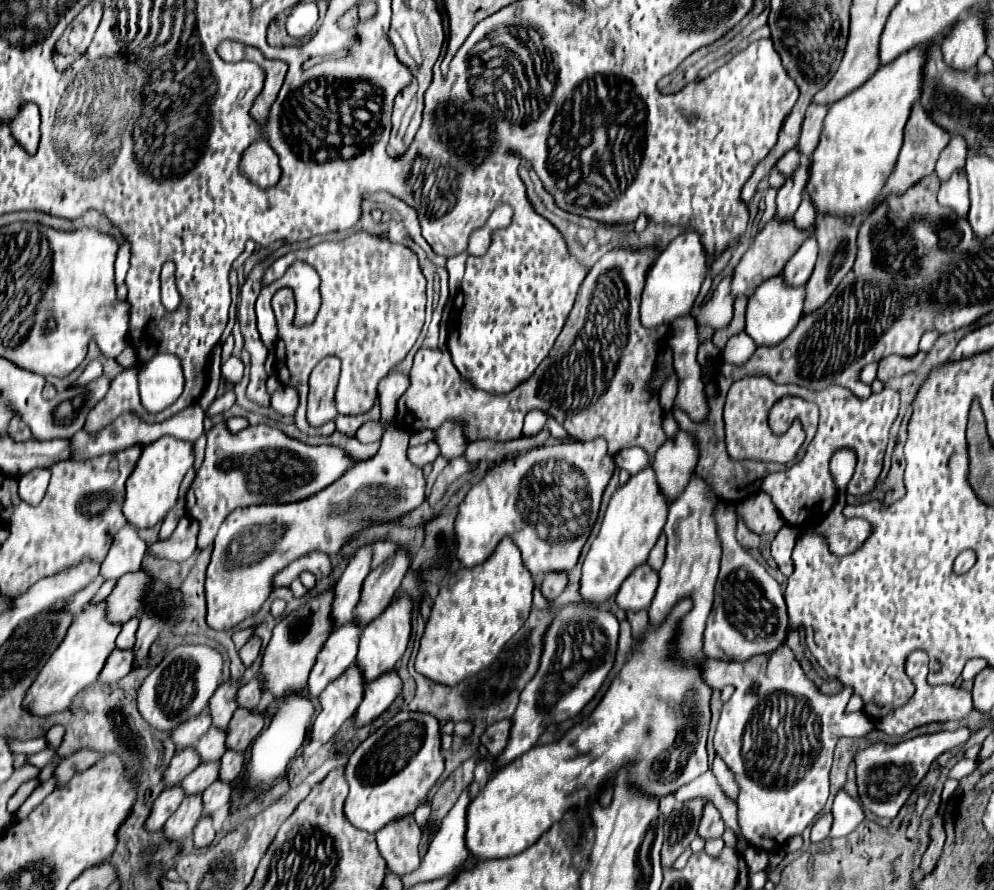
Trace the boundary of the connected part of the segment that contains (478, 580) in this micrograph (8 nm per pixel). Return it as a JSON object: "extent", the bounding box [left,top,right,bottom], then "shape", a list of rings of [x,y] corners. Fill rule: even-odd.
{"extent":[415,537,533,685],"shape":[[[505,537],[483,565],[459,569],[439,589],[421,639],[415,669],[441,685],[457,685],[471,673],[487,669],[503,645],[523,627],[531,611],[533,589],[533,577],[523,565],[517,545]]]}

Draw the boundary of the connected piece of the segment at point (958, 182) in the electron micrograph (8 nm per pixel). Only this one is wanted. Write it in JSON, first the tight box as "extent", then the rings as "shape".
{"extent":[939,169,969,215],"shape":[[[963,169],[955,171],[947,181],[941,183],[939,203],[953,209],[957,215],[967,215],[969,209],[969,185]]]}

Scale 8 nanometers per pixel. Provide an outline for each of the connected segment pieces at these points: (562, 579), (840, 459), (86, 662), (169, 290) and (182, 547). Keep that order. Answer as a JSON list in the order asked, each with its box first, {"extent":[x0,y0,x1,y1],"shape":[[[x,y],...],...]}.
[{"extent":[541,573,567,603],"shape":[[[547,573],[543,579],[543,585],[541,585],[541,593],[551,603],[553,599],[557,599],[563,593],[565,585],[567,585],[565,573]]]},{"extent":[831,449,855,489],"shape":[[[851,449],[835,451],[835,455],[831,459],[831,473],[833,473],[839,489],[845,489],[845,485],[853,477],[853,471],[855,471],[855,453],[851,453]]]},{"extent":[23,601,121,717],"shape":[[[101,601],[101,603],[85,607],[79,615],[73,617],[67,637],[63,639],[59,649],[55,649],[55,653],[45,663],[45,667],[41,669],[35,683],[29,687],[29,691],[25,695],[23,707],[29,713],[45,717],[45,715],[51,715],[57,711],[65,711],[65,709],[69,709],[71,701],[75,699],[75,695],[79,691],[83,691],[87,685],[97,681],[107,657],[115,649],[115,639],[121,631],[121,625],[107,621],[105,609],[107,609],[107,605],[105,605],[105,601]]]},{"extent":[161,261,179,311],"shape":[[[169,261],[163,265],[161,271],[161,303],[169,311],[175,311],[175,307],[179,307],[179,291],[175,287],[175,265]]]},{"extent":[147,517,199,561],"shape":[[[183,517],[173,535],[165,541],[157,541],[153,547],[147,549],[147,553],[171,561],[185,561],[197,551],[197,535],[199,535],[199,523],[191,517]]]}]

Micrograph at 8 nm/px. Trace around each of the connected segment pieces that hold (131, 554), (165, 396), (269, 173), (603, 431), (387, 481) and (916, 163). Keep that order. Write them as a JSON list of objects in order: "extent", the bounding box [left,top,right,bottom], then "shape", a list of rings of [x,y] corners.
[{"extent":[101,525,145,579],"shape":[[[127,525],[115,533],[111,551],[101,563],[101,575],[105,579],[119,579],[123,573],[139,569],[143,555],[145,555],[145,543],[137,537],[137,531],[131,525]]]},{"extent":[139,353,183,413],"shape":[[[159,353],[139,369],[141,403],[149,413],[169,407],[183,391],[183,371],[175,355]]]},{"extent":[241,141,281,189],"shape":[[[257,141],[241,159],[241,173],[261,189],[269,189],[281,179],[281,167],[275,151],[265,141]]]},{"extent":[403,247,669,459],"shape":[[[617,247],[605,253],[587,273],[579,293],[575,307],[561,331],[561,335],[555,341],[555,347],[551,349],[549,357],[537,367],[537,371],[517,385],[507,395],[491,395],[487,391],[477,389],[473,383],[461,379],[459,371],[451,363],[449,353],[441,353],[439,349],[427,349],[421,347],[415,353],[415,363],[411,369],[411,387],[403,395],[405,411],[411,415],[413,421],[403,423],[405,429],[423,431],[423,429],[437,429],[447,419],[461,419],[465,423],[465,433],[469,441],[475,439],[493,439],[493,441],[511,441],[521,437],[523,417],[531,409],[539,409],[543,413],[551,413],[555,419],[561,417],[561,425],[567,431],[569,439],[575,441],[591,441],[597,437],[603,437],[607,441],[609,453],[615,455],[621,449],[627,447],[641,447],[647,451],[647,455],[653,459],[655,451],[663,445],[667,439],[661,421],[663,421],[663,409],[659,405],[659,393],[649,389],[649,383],[653,379],[653,369],[659,351],[667,343],[669,327],[659,329],[647,329],[639,323],[639,299],[645,285],[645,275],[653,261],[657,259],[659,251],[655,247],[647,249],[631,249],[631,247]]]},{"extent":[205,423,425,631],"shape":[[[385,423],[385,433],[381,441],[381,449],[375,457],[369,461],[361,461],[355,467],[351,467],[339,481],[329,485],[327,489],[319,491],[315,497],[307,497],[297,503],[287,505],[251,505],[243,509],[235,509],[227,521],[221,525],[217,537],[215,537],[215,549],[211,555],[211,563],[207,567],[207,579],[205,579],[205,599],[207,599],[207,625],[215,631],[227,631],[239,625],[243,619],[257,613],[263,605],[263,601],[271,593],[271,581],[273,575],[279,573],[283,567],[287,567],[291,561],[311,553],[311,551],[323,551],[327,555],[337,553],[355,531],[361,531],[365,527],[391,521],[415,507],[419,507],[425,501],[425,477],[421,467],[415,467],[407,459],[407,447],[409,447],[409,433],[399,429],[397,425]]]},{"extent":[869,103,949,213],"shape":[[[917,103],[915,109],[911,111],[911,117],[909,117],[909,121],[907,121],[907,127],[905,127],[905,141],[903,141],[899,159],[897,159],[897,163],[895,163],[895,169],[893,169],[893,173],[889,175],[883,191],[881,191],[879,197],[875,199],[875,203],[873,203],[873,207],[869,209],[869,213],[871,213],[873,209],[877,209],[883,201],[887,201],[889,195],[903,195],[911,185],[917,185],[923,177],[931,175],[931,173],[935,171],[935,163],[937,163],[937,159],[939,159],[939,153],[947,147],[947,143],[949,143],[949,133],[947,133],[943,127],[935,125],[935,123],[927,117],[925,109]]]}]

